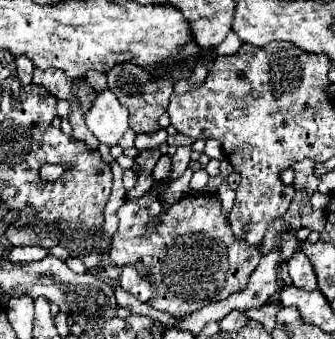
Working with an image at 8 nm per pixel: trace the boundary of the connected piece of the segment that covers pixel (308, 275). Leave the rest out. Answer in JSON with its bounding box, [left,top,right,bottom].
[287,251,317,291]

